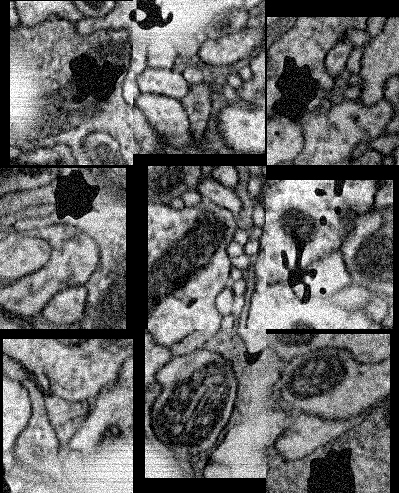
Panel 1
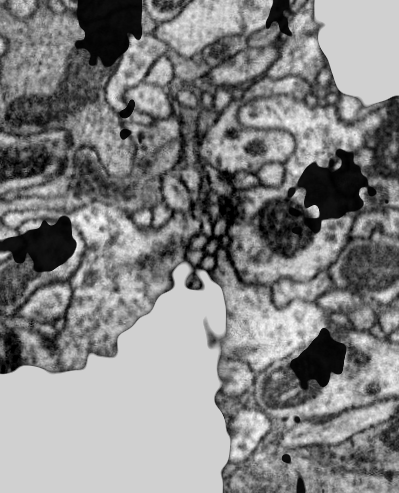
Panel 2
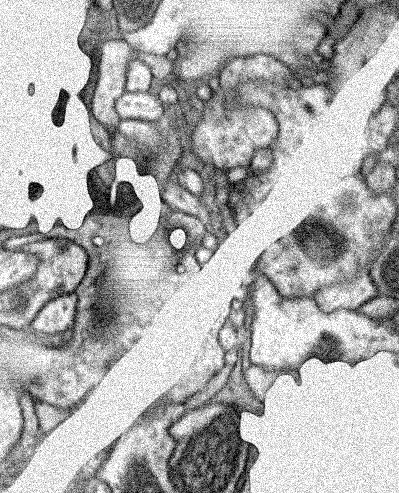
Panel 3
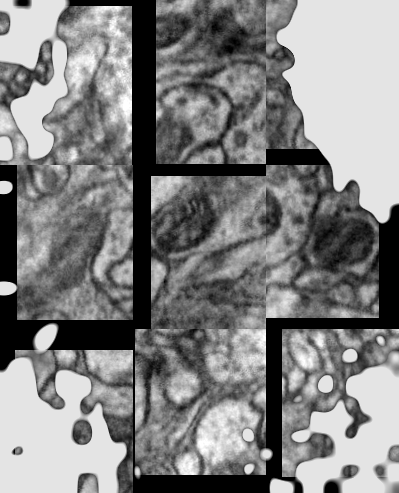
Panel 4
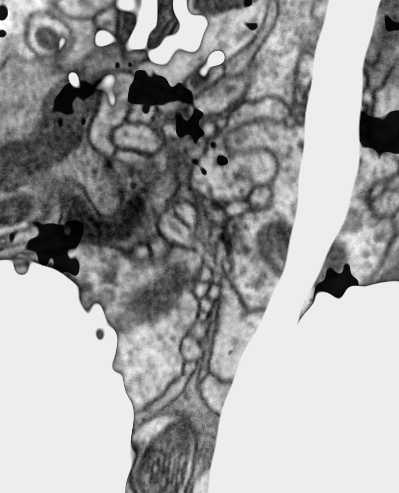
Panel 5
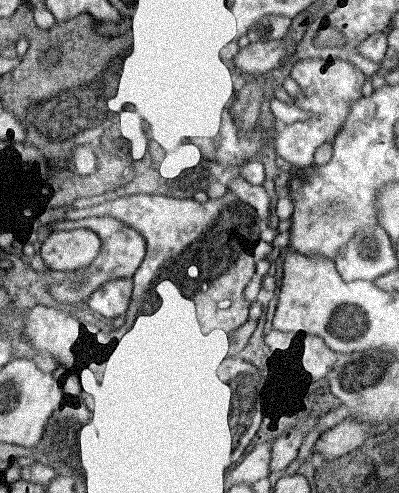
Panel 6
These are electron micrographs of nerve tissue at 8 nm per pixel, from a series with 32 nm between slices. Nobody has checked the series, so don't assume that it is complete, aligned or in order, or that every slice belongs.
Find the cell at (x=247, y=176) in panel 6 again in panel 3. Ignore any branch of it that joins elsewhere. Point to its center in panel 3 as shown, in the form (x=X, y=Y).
(x=190, y=179)

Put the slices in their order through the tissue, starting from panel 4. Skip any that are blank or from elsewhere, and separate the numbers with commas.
4, 2, 5, 3, 1, 6

